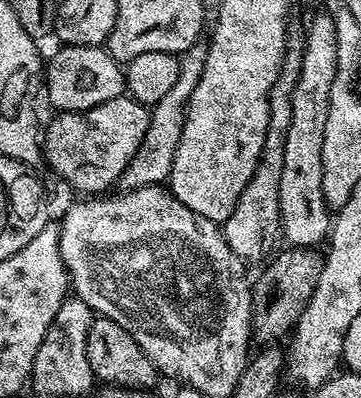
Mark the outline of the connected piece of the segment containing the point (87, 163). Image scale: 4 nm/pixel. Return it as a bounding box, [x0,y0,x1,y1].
[42,95,151,195]

